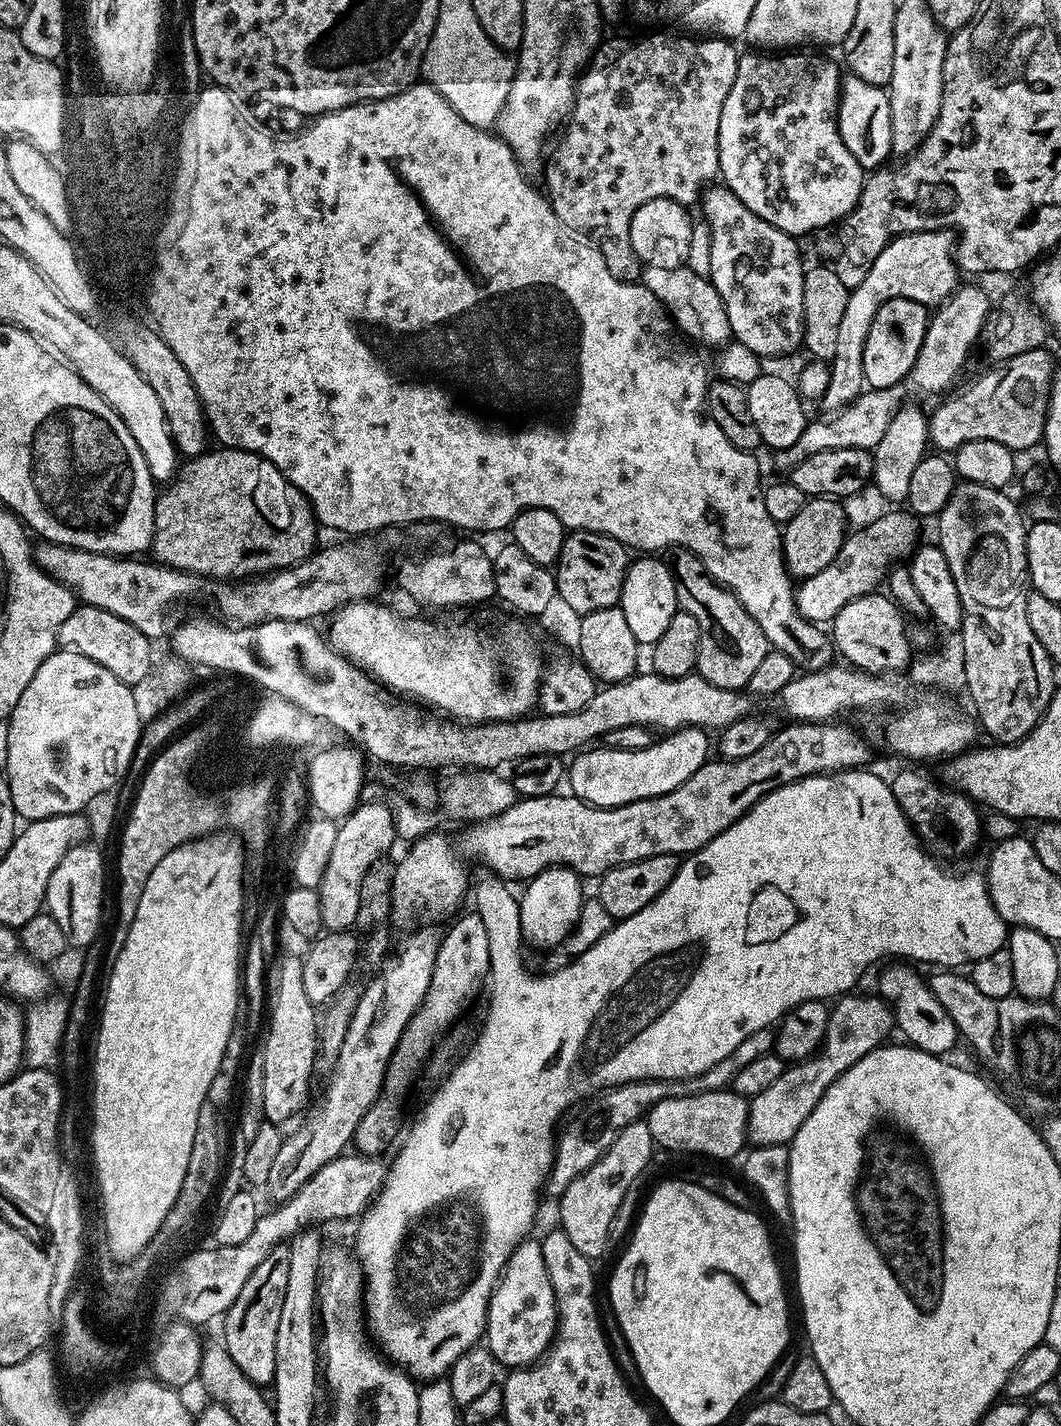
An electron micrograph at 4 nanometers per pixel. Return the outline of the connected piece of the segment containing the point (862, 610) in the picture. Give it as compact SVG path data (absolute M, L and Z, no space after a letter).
M879 591L869 592L867 596L854 598L850 606L842 606L830 622L830 639L835 651L839 655L841 652L851 667L873 674L896 674L909 667L914 657L914 645L910 628L904 625L906 616L900 606L890 595L880 595Z

